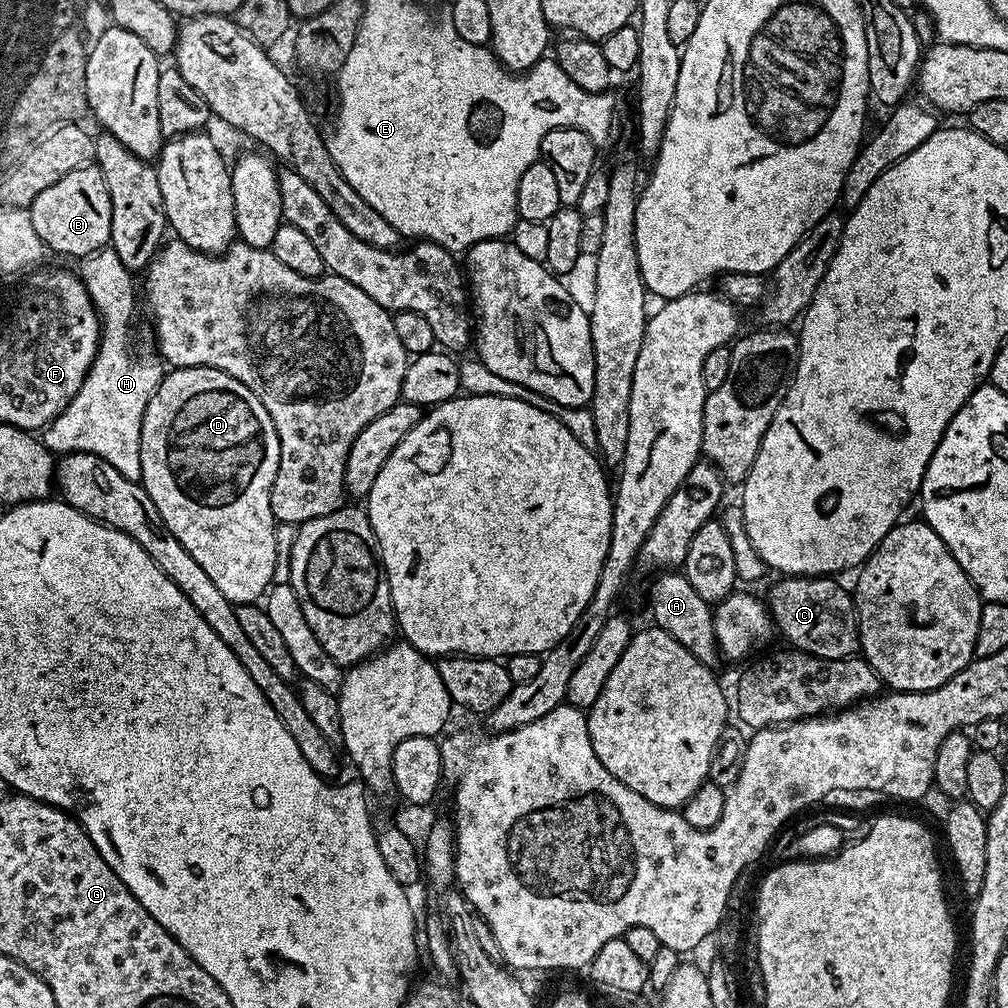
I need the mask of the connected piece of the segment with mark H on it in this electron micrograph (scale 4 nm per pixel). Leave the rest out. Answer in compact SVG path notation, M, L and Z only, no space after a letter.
M105 246L99 252L83 257L79 264L78 275L100 316L100 345L78 394L74 394L70 406L43 429L42 439L53 454L94 454L110 462L118 474L139 481L142 474L142 418L154 390L160 385L161 365L139 360L132 353L132 319L136 316L138 288L132 285L133 273L122 266L118 254L114 254L110 246Z

